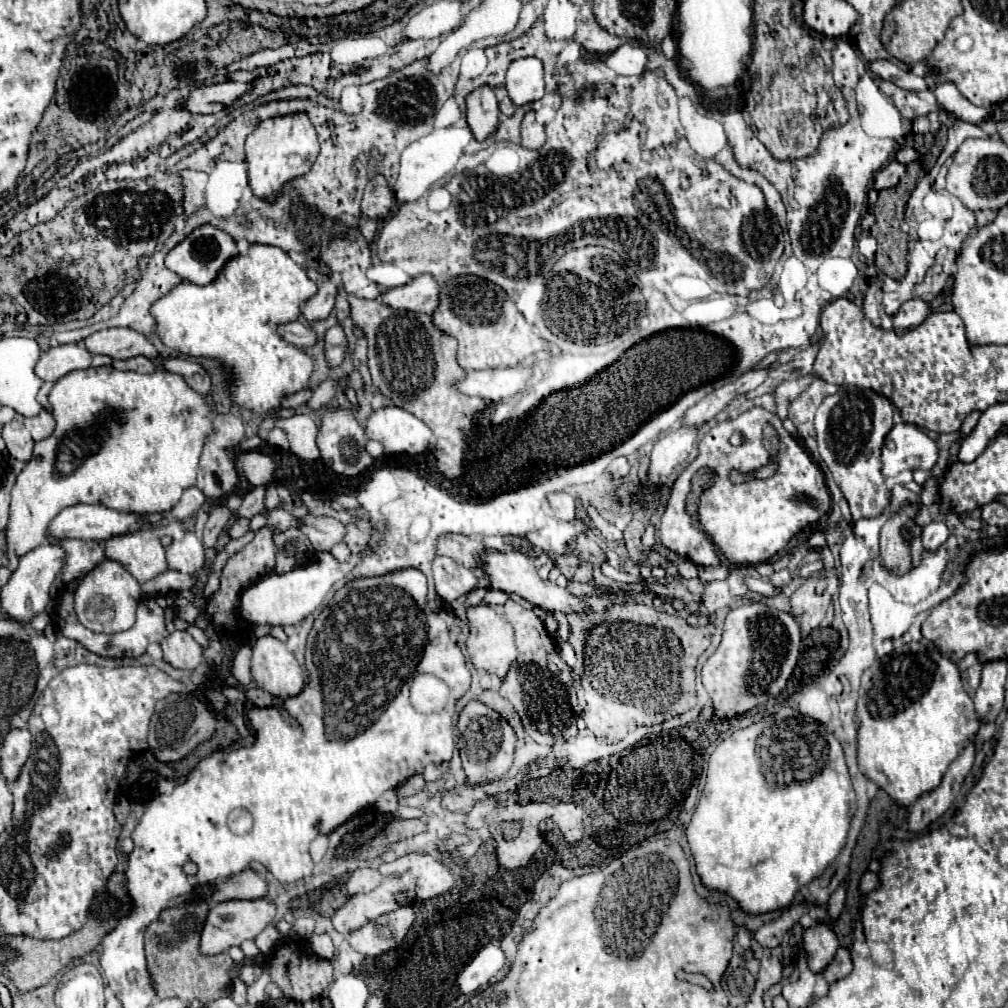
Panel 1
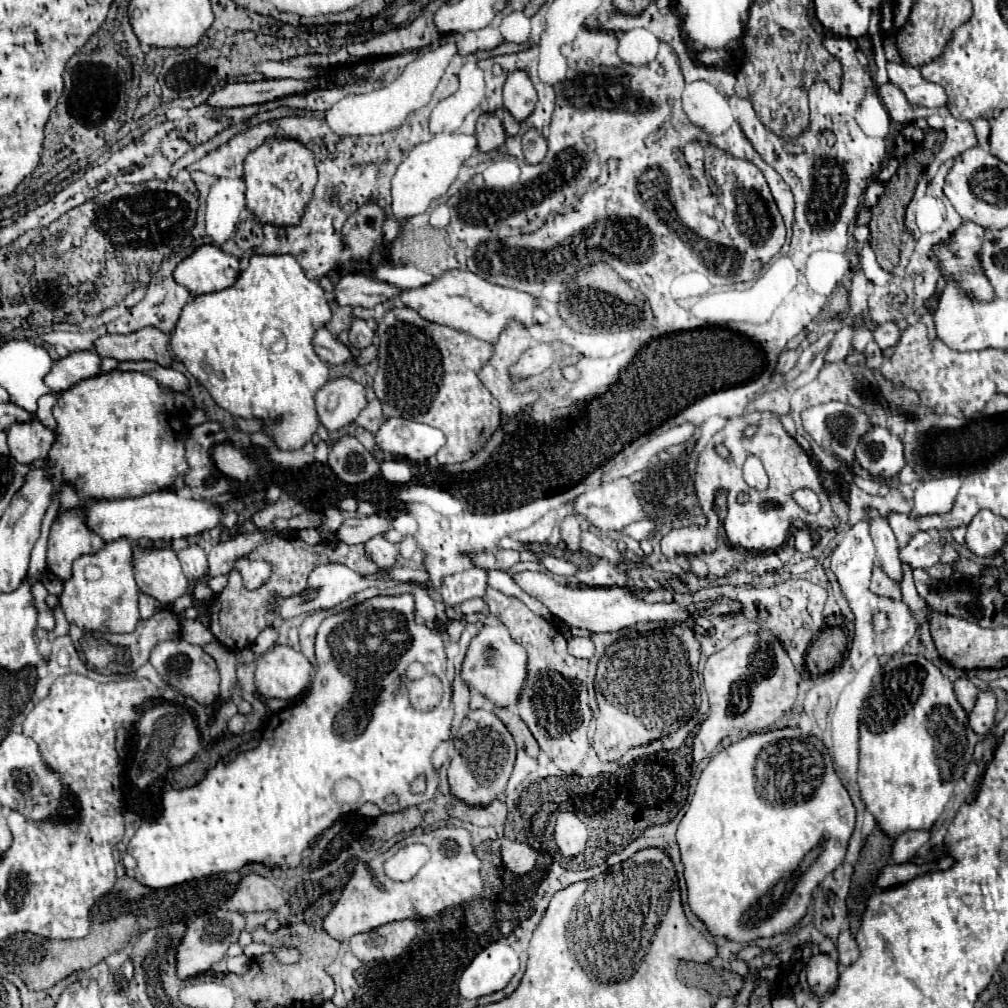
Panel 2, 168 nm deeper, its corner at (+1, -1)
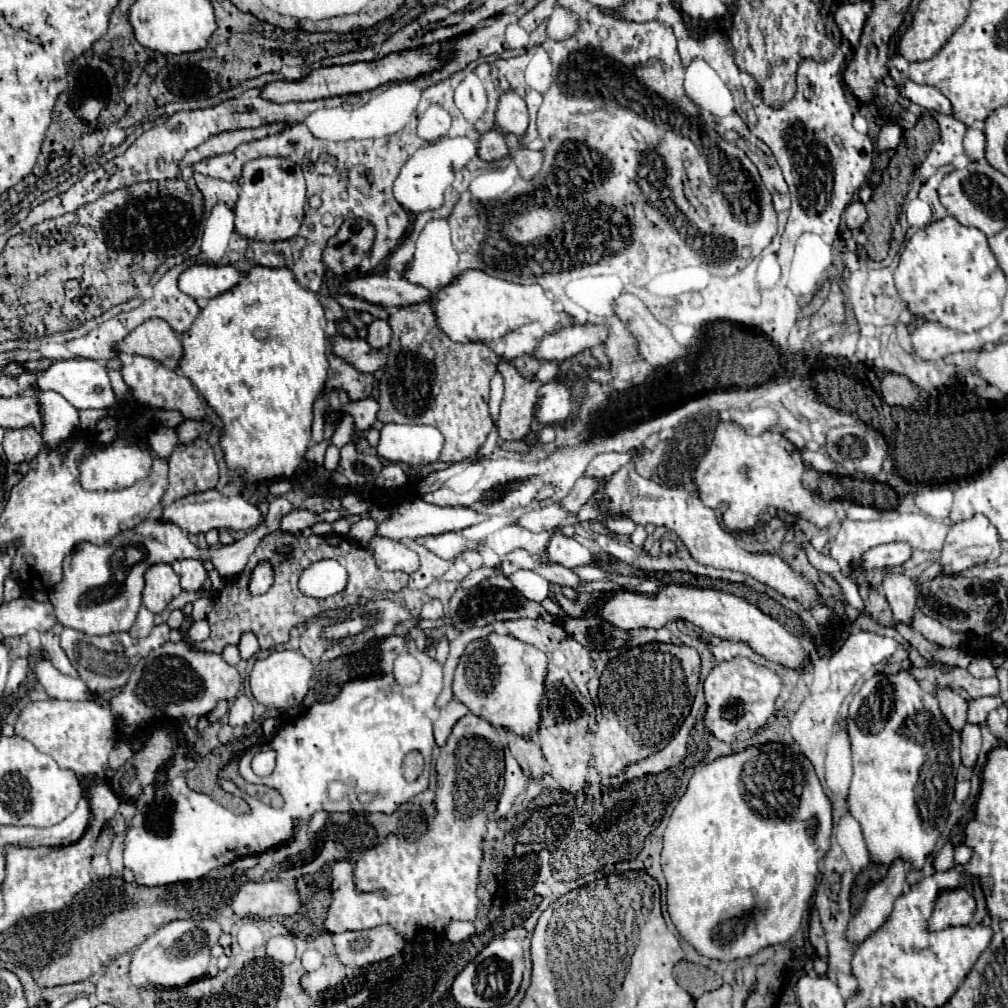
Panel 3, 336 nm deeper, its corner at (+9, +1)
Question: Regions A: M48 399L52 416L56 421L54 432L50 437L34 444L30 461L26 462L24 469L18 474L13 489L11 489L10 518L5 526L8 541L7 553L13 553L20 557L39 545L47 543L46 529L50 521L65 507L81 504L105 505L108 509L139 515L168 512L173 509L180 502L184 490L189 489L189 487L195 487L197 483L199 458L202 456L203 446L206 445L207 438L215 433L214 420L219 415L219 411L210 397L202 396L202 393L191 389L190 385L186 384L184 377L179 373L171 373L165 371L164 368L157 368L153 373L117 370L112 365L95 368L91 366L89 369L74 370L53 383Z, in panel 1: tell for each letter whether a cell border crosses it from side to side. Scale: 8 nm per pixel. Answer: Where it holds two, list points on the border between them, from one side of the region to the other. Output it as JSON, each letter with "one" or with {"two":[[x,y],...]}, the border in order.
{"A":"one"}

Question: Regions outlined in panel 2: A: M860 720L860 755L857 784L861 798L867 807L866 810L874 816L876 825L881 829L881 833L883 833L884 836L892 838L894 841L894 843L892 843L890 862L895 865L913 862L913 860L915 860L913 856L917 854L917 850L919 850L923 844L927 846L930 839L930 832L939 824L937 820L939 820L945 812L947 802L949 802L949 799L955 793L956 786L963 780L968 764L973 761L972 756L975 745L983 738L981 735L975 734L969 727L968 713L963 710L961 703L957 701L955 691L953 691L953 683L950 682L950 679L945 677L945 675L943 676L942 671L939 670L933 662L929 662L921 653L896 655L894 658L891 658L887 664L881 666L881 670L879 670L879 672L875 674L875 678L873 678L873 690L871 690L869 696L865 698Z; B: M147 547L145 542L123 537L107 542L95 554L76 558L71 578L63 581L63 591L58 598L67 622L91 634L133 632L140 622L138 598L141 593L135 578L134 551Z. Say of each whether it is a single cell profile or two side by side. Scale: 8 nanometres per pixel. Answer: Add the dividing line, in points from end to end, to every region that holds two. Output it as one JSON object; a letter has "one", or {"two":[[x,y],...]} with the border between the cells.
{"A":{"two":[[930,831],[903,831],[893,840]]},"B":"one"}

